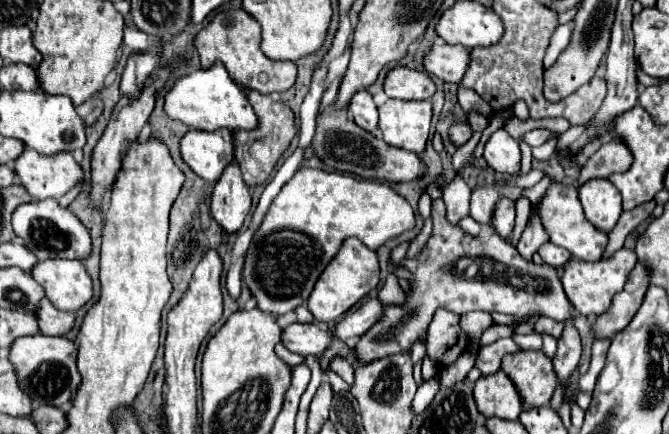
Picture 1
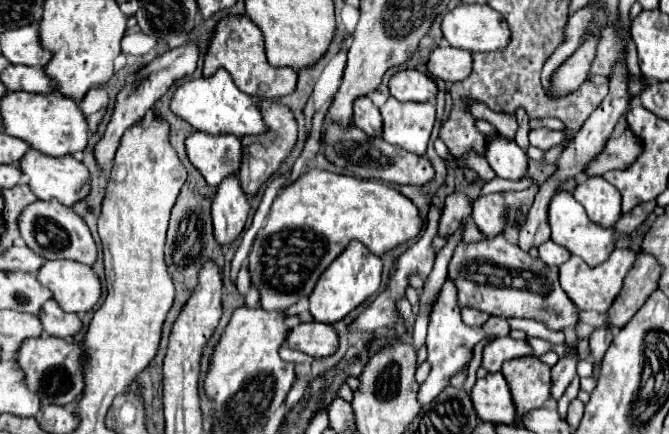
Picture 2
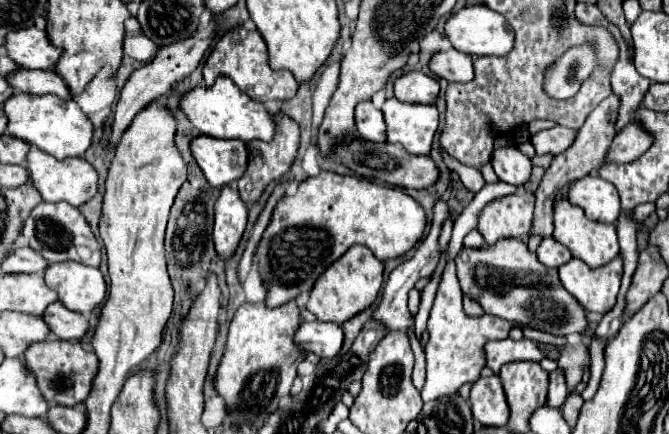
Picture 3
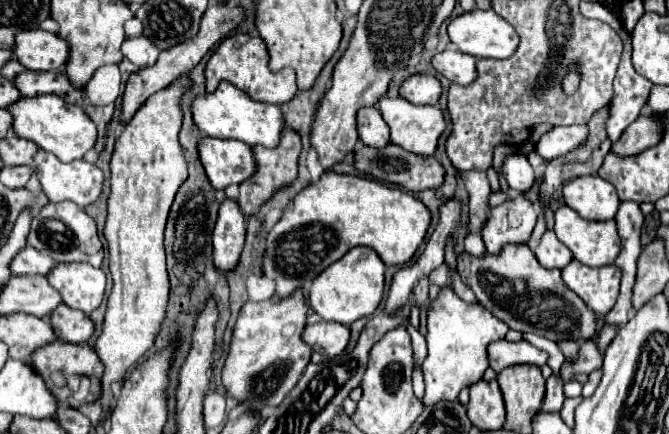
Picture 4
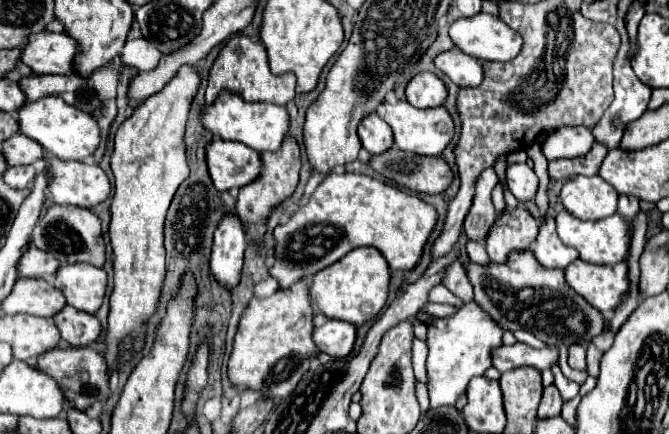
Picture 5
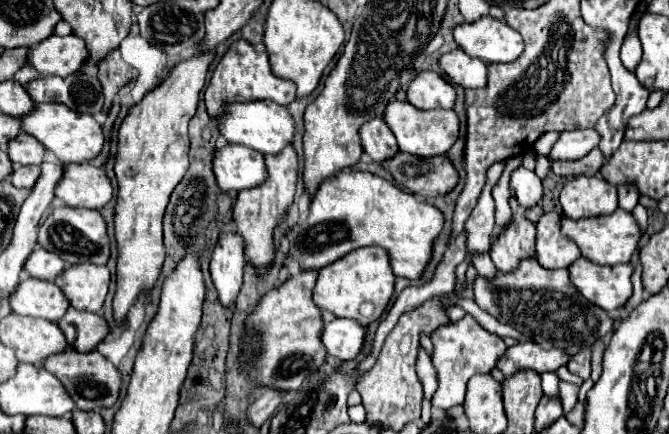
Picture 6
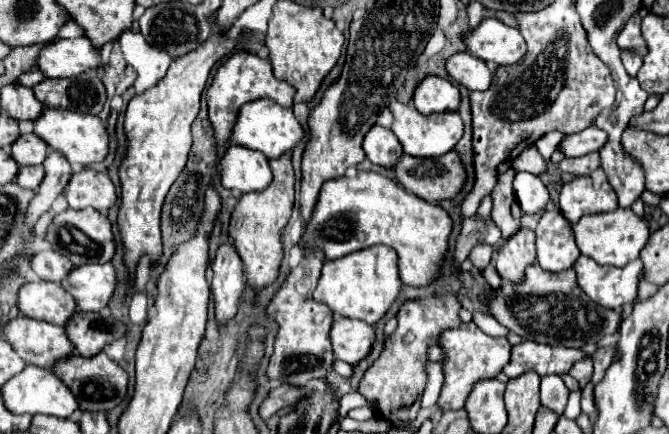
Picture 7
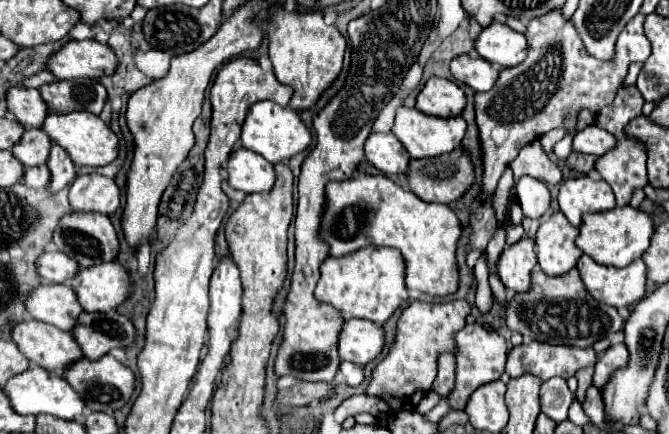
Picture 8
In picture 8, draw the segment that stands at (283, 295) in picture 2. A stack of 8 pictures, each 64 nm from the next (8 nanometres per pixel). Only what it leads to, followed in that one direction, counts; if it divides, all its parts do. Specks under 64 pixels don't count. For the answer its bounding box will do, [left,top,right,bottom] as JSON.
[322,174,462,298]

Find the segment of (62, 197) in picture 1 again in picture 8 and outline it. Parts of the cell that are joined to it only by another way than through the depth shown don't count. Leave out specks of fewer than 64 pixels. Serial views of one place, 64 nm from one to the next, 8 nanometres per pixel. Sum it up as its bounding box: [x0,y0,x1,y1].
[70,174,120,216]

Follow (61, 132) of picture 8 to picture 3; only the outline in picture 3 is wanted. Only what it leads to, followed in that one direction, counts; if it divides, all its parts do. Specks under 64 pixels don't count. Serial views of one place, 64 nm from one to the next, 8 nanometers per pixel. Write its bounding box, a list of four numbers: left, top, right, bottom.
[4,92,94,160]

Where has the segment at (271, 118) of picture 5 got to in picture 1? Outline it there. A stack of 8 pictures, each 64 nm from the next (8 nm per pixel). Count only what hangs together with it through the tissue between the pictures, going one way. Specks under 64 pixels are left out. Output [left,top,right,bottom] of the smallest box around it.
[164,62,258,130]

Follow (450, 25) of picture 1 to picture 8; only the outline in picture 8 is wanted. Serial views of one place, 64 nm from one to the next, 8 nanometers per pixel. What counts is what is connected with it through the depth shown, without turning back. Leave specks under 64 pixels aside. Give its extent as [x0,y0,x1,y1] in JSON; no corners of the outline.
[474,22,528,68]

